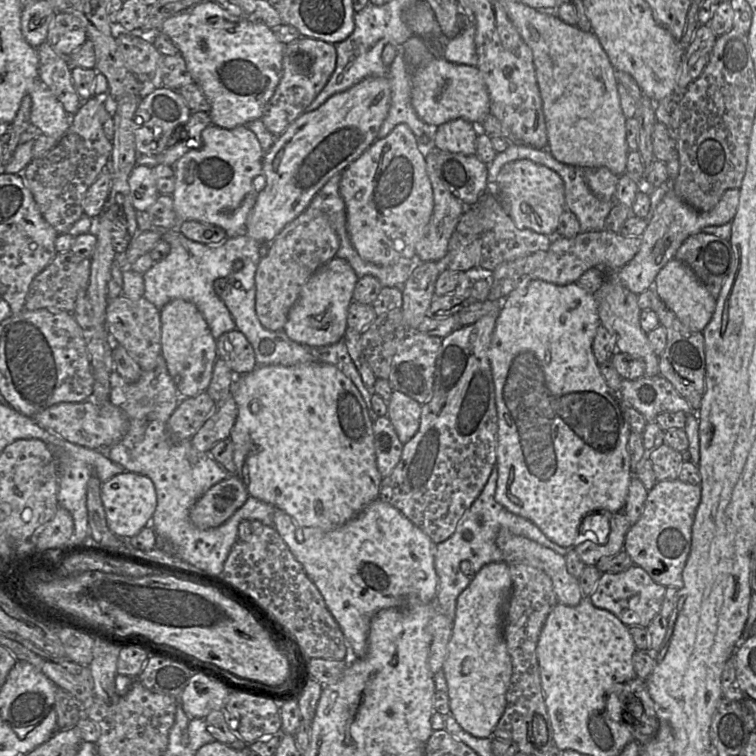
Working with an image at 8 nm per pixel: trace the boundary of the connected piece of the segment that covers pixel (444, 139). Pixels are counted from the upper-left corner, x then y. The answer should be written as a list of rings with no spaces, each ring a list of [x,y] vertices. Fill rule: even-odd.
[[[466,119],[448,121],[434,130],[434,146],[438,150],[463,155],[476,154],[476,142],[479,135],[477,125]]]

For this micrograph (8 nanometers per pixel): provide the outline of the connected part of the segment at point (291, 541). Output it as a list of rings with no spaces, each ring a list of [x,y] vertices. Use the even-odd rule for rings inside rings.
[[[380,498],[335,530],[300,527],[304,539],[302,543],[296,540],[295,522],[278,508],[273,511],[273,528],[322,595],[346,639],[353,659],[366,656],[370,625],[377,612],[430,604],[436,600],[436,544],[397,508]]]

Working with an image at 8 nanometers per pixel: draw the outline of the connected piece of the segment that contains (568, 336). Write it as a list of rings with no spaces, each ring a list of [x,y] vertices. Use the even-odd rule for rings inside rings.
[[[531,280],[517,287],[504,298],[489,349],[498,414],[496,461],[498,479],[495,500],[508,511],[534,523],[547,538],[564,548],[573,548],[574,541],[578,536],[578,528],[586,515],[592,512],[616,513],[623,511],[632,479],[628,452],[628,439],[631,430],[624,417],[626,405],[618,392],[608,386],[593,353],[593,340],[600,324],[598,305],[593,294],[581,288],[577,282],[556,285],[543,280]]]

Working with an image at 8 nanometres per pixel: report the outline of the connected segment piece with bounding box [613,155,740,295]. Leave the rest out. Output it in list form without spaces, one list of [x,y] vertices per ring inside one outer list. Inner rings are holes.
[[[678,155],[666,162],[670,179],[670,188],[658,204],[653,216],[648,220],[642,236],[642,244],[636,255],[617,271],[613,271],[621,284],[631,292],[639,295],[648,288],[652,288],[658,272],[668,261],[675,258],[675,254],[682,243],[691,235],[702,232],[706,226],[721,226],[731,222],[734,218],[740,191],[737,188],[728,189],[722,195],[718,204],[708,212],[698,212],[686,205],[673,191],[672,182],[679,172]]]

